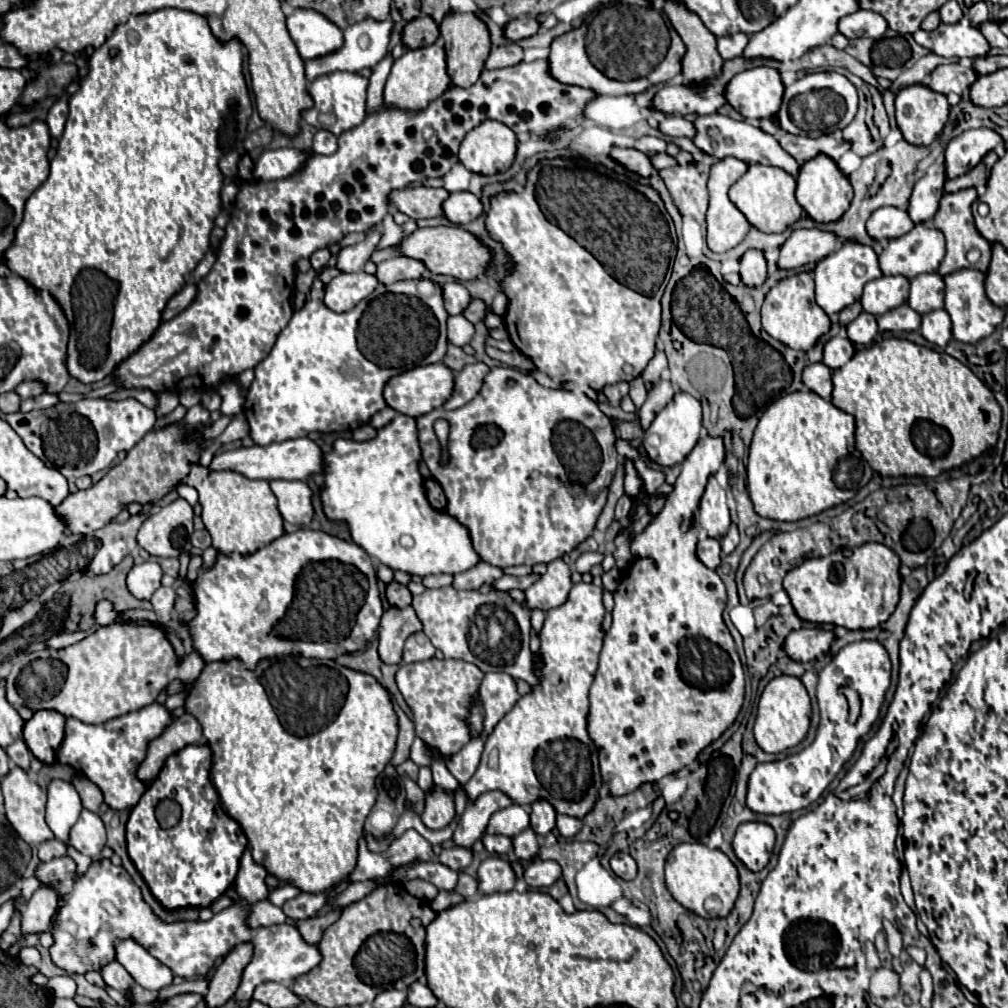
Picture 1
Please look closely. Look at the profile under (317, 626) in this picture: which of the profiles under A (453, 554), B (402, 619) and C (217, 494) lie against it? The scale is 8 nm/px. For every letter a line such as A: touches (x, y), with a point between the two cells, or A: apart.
A: touches (363, 549)
B: touches (379, 623)
C: touches (253, 550)

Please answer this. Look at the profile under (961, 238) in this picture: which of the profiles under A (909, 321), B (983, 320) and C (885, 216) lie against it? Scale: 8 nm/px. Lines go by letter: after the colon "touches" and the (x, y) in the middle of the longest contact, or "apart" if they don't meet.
A: apart
B: touches (965, 268)
C: apart

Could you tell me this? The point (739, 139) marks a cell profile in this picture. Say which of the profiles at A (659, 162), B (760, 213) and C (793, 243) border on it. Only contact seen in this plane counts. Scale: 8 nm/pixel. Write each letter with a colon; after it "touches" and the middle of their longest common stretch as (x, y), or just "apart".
A: apart
B: touches (774, 166)
C: apart

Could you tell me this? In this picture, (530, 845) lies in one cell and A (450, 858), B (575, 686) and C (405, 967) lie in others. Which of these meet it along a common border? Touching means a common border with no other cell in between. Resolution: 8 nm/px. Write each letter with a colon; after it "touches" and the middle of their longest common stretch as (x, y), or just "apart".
A: apart
B: apart
C: apart

